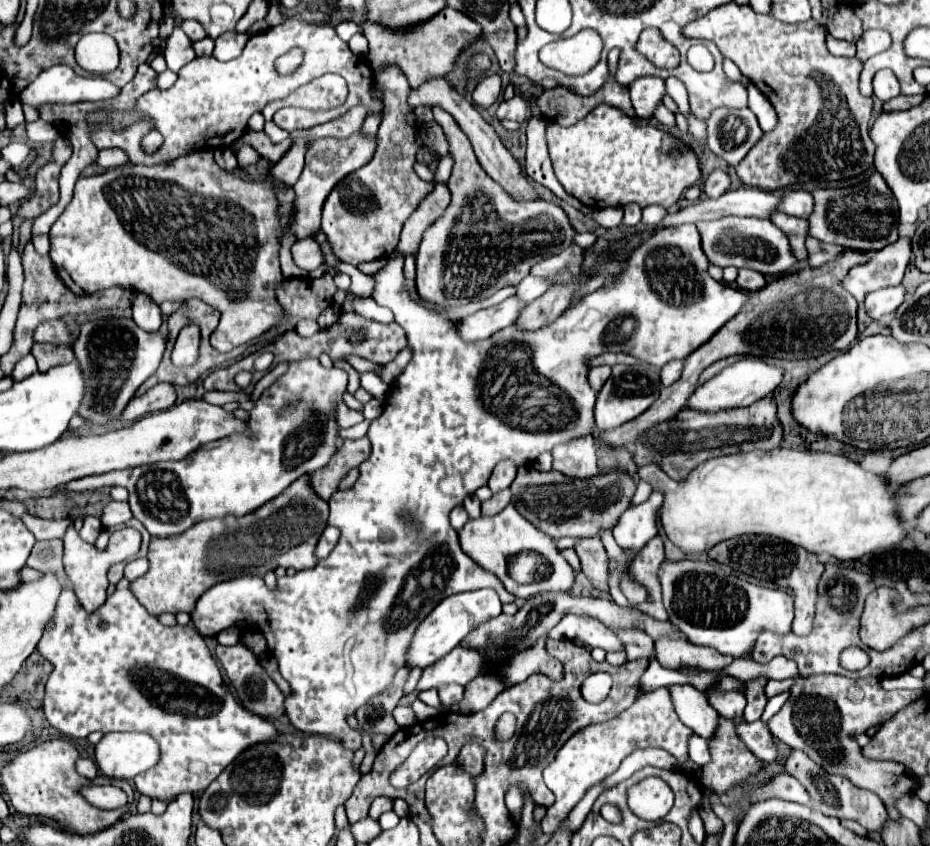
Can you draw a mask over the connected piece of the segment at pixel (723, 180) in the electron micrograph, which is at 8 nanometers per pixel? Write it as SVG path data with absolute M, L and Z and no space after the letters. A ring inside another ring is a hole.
M713 171L705 181L705 195L711 199L719 199L729 189L729 175L723 171Z

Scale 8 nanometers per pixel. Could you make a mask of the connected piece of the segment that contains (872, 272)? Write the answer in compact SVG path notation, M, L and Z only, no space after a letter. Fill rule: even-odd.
M901 237L893 245L877 251L867 263L855 265L841 285L861 303L865 295L871 291L889 285L899 285L909 265L909 259L911 259L911 241L907 237Z

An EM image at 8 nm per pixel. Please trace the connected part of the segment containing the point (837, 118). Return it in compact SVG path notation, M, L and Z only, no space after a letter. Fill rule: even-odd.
M731 1L705 13L693 23L687 23L683 35L689 39L709 39L719 47L723 57L731 59L737 67L749 67L749 81L771 101L779 115L777 127L763 135L749 155L737 165L737 175L745 185L759 187L763 191L777 191L795 183L853 179L873 167L875 143L869 137L873 99L861 95L859 91L859 73L863 65L857 61L857 57L845 59L829 53L825 45L825 25L817 23L815 19L795 25L781 23L769 15L755 13L749 5L739 7L735 1Z

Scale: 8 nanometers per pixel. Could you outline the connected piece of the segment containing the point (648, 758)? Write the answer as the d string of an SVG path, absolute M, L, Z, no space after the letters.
M655 747L637 749L637 751L633 751L633 753L621 763L621 767L619 767L611 777L605 779L605 787L611 789L611 787L615 787L617 783L629 779L635 771L639 771L639 769L643 769L643 767L649 767L649 765L651 765L651 767L661 767L661 769L675 769L675 767L677 767L673 755L669 755L669 753L663 751L663 749L655 749Z

